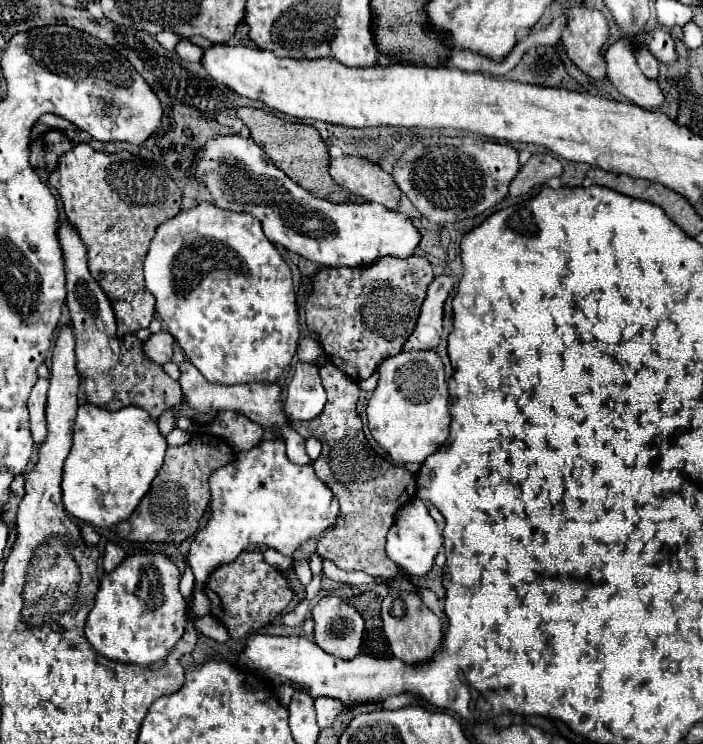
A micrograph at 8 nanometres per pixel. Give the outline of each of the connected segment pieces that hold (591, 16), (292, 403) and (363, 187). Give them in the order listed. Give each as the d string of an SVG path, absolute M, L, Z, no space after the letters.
M576 8L570 12L568 28L562 32L568 56L594 80L606 76L604 58L600 54L602 44L608 38L606 18L598 10Z
M298 362L292 382L286 390L284 412L290 420L312 420L322 412L326 404L326 392L322 388L318 368L314 364Z
M342 156L330 162L330 176L342 188L366 198L368 202L378 202L388 210L396 210L400 204L400 188L378 164L354 156Z

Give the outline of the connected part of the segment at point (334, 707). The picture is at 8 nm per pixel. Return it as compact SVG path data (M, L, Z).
M316 698L316 714L318 714L318 726L328 728L346 710L346 706L340 700L332 698Z

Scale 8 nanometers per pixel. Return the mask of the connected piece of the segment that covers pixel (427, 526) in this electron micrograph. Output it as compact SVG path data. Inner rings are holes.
M416 498L406 508L402 508L400 516L396 518L396 524L392 524L388 532L386 542L386 554L408 574L412 576L424 576L434 566L434 556L442 548L442 534L434 522L434 518L428 514L428 508Z

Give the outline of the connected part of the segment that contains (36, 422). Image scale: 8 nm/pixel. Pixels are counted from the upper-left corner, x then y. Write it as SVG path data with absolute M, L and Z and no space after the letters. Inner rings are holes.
M38 380L36 386L30 392L28 398L28 410L30 410L30 422L32 422L32 438L34 444L42 444L44 436L46 436L46 428L44 428L44 412L46 412L46 394L48 394L48 380Z

